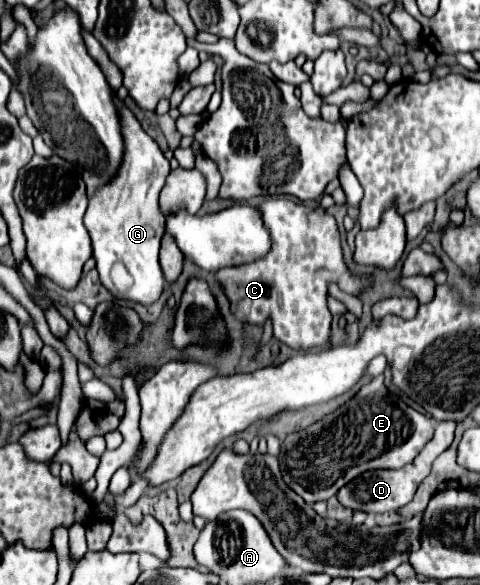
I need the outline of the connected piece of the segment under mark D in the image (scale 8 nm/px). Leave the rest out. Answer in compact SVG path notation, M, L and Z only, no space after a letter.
M440 422L436 426L436 436L432 438L432 442L428 442L428 446L420 452L420 456L412 464L408 464L400 470L370 470L370 472L360 474L348 486L340 488L340 492L338 492L340 504L350 510L362 510L366 514L384 514L384 512L392 512L392 510L406 506L414 498L422 480L430 474L434 460L452 444L454 428L456 428L456 422Z

